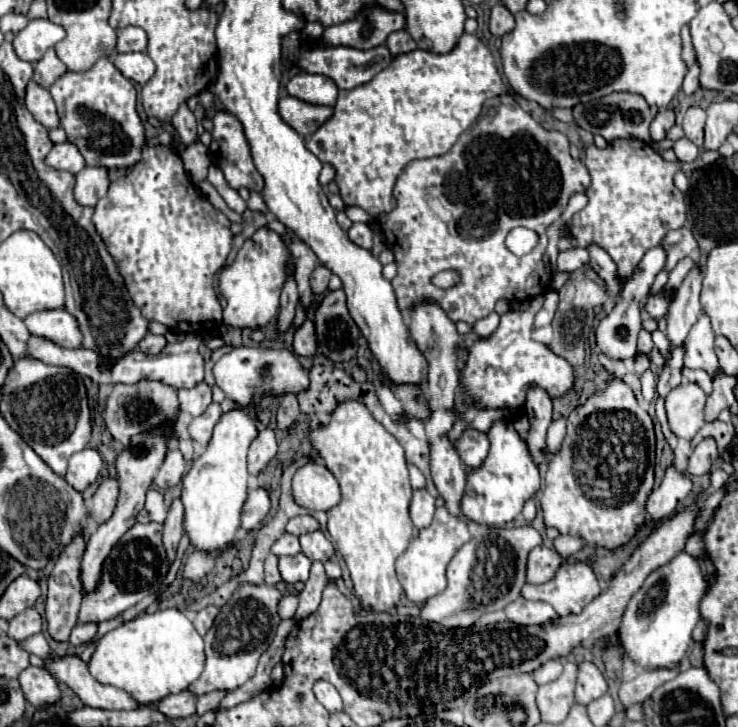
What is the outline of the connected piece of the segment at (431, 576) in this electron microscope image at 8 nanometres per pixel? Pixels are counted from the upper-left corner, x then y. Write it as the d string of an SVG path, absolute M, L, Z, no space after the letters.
M440 507L436 509L436 515L434 515L434 521L420 529L418 537L410 541L408 549L404 555L398 557L396 561L396 575L406 591L406 597L416 603L416 605L422 605L426 599L438 595L440 591L444 591L446 587L446 565L450 563L450 559L454 557L454 553L470 539L470 533L468 533L468 527L464 521L460 521L458 517L450 515L446 511L446 507Z

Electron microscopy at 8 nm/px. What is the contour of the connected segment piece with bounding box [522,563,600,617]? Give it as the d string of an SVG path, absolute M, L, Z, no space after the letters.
M586 563L562 565L550 581L540 585L526 583L522 587L524 599L550 603L560 617L580 613L598 595L600 595L598 579L590 565Z

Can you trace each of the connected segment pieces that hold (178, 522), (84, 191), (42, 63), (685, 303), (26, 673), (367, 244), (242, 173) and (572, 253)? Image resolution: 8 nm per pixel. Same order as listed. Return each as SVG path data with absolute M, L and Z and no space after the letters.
M174 499L170 505L170 511L168 511L168 517L164 521L164 529L162 529L164 547L166 547L166 555L170 561L174 561L174 557L176 557L176 549L178 549L180 537L184 533L182 523L184 523L184 507L182 507L180 499Z
M84 167L76 175L74 199L84 207L94 207L108 191L108 171L104 167Z
M48 49L44 53L44 57L34 63L34 81L38 85L42 85L44 89L48 89L58 77L62 77L66 73L66 65L56 57L56 51L54 49Z
M696 263L696 267L686 275L686 279L682 281L682 285L676 291L676 297L670 305L670 313L668 313L668 331L666 335L670 337L672 345L680 345L690 327L696 323L702 307L700 307L700 287L702 287L702 269Z
M28 665L20 673L20 687L24 691L24 697L32 705L46 705L56 703L60 699L60 689L56 679L42 667Z
M354 223L348 231L348 237L352 239L352 243L356 243L358 247L364 249L372 249L372 229L366 223Z
M228 111L214 113L210 159L218 165L232 189L248 187L262 191L264 179L256 171L240 121Z
M580 247L560 251L558 255L558 271L576 271L586 263L588 263L588 251Z

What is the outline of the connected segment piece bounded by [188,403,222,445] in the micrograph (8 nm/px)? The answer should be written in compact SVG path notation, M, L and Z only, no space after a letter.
M212 403L202 415L198 415L190 425L188 425L188 431L192 435L194 441L198 441L200 445L206 445L212 437L212 431L214 431L214 425L218 423L222 415L222 409L218 403Z

